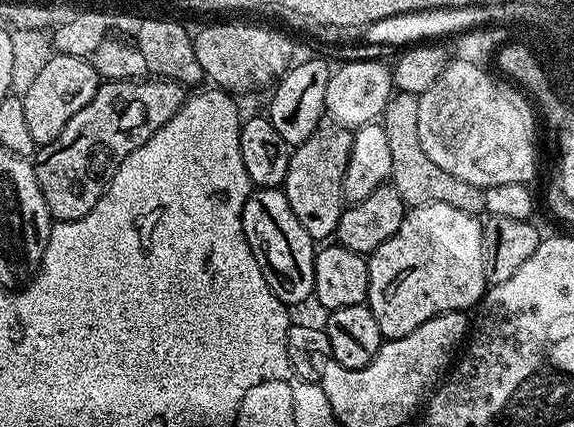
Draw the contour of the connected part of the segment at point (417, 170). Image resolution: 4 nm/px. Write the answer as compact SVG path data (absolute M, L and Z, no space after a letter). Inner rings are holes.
M397 91L383 114L383 126L387 133L387 141L391 144L393 161L391 185L399 189L399 197L403 197L406 208L438 203L451 205L451 209L463 209L463 213L468 215L484 216L484 190L447 173L447 169L439 169L439 165L435 165L435 161L431 161L431 157L423 153L423 145L419 143L419 103L418 96L406 91Z

